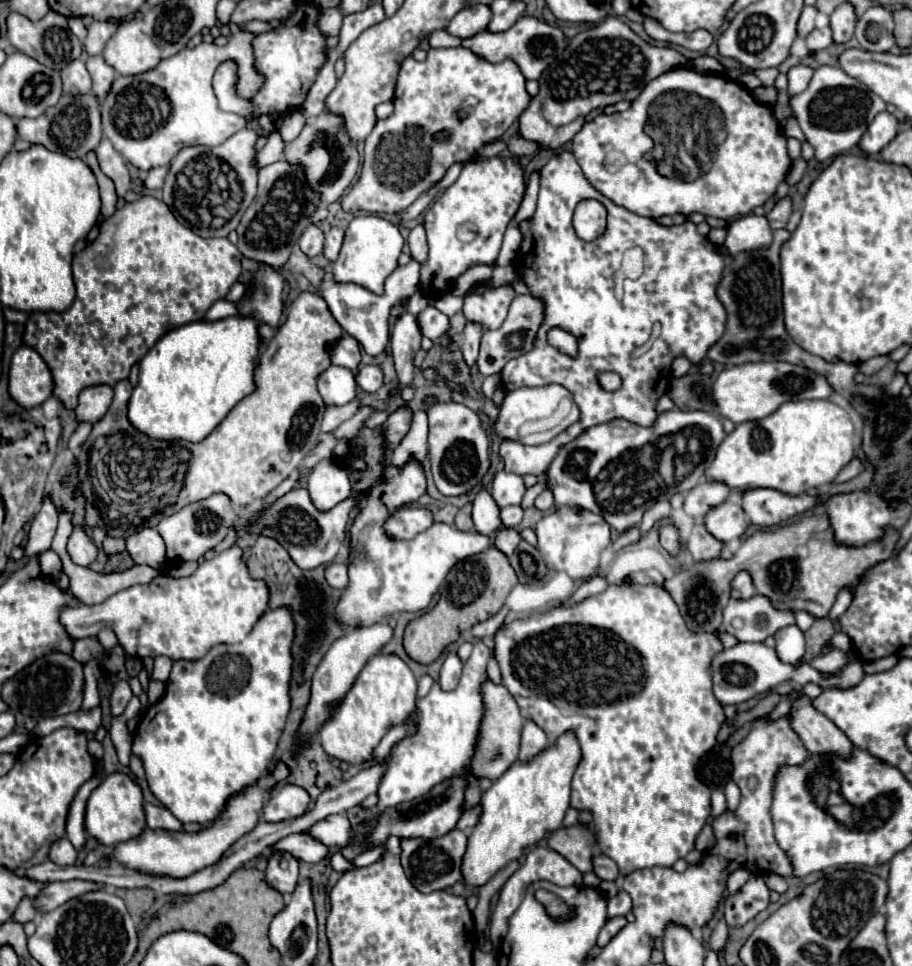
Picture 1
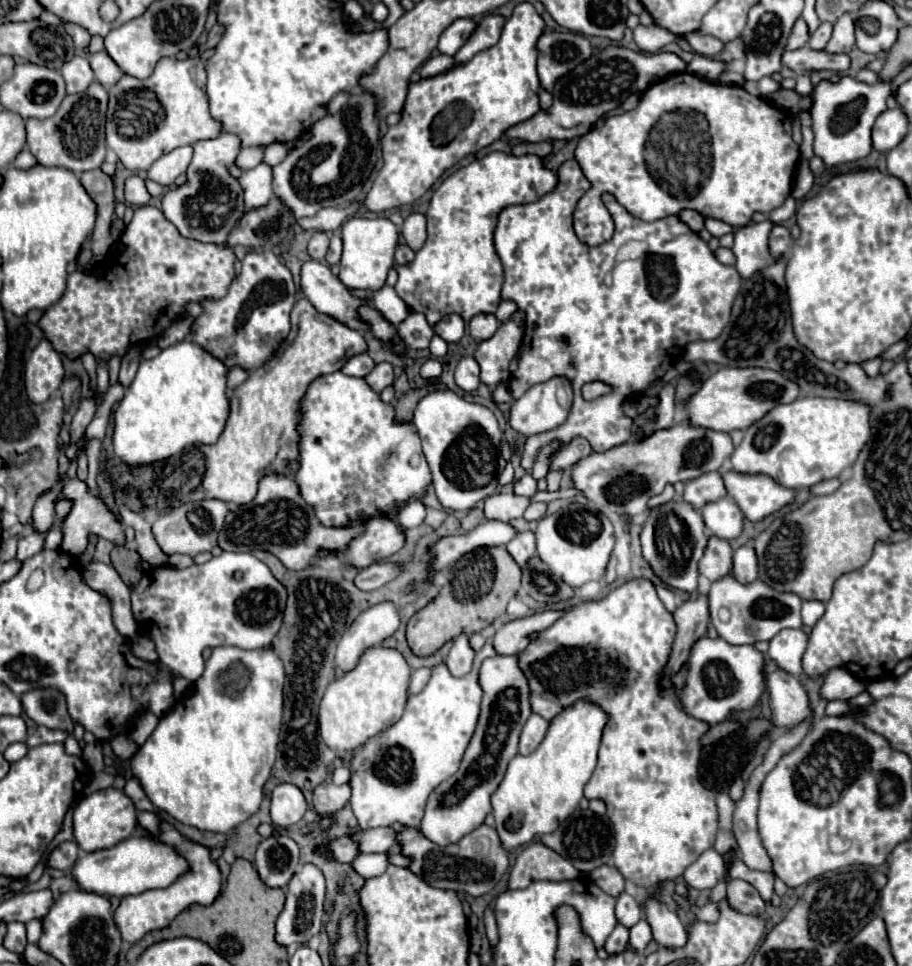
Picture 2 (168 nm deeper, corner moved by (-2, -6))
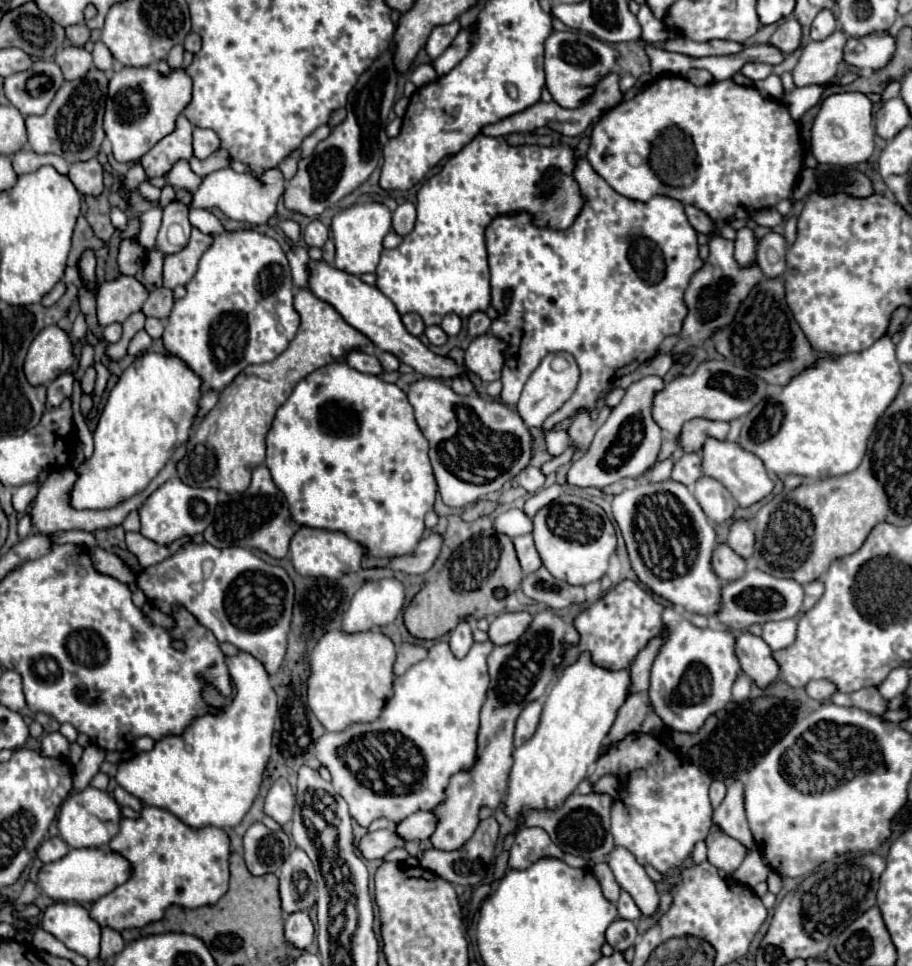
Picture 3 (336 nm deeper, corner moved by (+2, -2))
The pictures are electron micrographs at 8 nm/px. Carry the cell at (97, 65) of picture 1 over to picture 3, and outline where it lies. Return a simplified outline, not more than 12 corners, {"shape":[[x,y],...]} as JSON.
{"shape":[[98,40],[94,42],[94,66],[108,72],[114,58]]}

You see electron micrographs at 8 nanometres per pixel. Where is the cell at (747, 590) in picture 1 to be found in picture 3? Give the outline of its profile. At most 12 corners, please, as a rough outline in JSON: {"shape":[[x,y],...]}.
{"shape":[[736,518],[730,526],[728,546],[742,558],[754,552],[750,520]]}

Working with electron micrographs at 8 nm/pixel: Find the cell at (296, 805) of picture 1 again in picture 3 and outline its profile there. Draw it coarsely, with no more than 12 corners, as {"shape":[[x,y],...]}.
{"shape":[[278,778],[266,794],[264,814],[280,824],[292,820],[294,792]]}

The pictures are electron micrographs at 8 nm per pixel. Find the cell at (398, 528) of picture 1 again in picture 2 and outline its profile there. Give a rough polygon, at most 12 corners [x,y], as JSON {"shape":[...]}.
{"shape":[[376,516],[346,556],[356,568],[396,554],[406,534],[388,518]]}

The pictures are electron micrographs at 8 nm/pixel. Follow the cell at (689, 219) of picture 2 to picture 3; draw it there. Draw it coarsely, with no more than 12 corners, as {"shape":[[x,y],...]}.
{"shape":[[686,206],[692,228],[710,234],[710,254],[684,294],[688,314],[674,354],[728,328],[758,264],[734,260],[734,240],[702,210]]}

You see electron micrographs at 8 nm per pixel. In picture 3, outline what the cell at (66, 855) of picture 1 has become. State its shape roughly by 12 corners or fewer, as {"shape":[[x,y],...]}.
{"shape":[[48,838],[38,846],[36,856],[48,862],[66,856],[68,846],[62,838]]}

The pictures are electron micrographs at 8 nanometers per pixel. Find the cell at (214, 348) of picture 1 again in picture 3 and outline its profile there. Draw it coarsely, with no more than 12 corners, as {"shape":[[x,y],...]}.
{"shape":[[138,356],[106,400],[74,510],[146,490],[188,440],[198,376]]}

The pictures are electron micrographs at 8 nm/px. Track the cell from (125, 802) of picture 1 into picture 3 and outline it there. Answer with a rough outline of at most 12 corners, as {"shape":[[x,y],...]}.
{"shape":[[98,788],[68,796],[58,814],[70,848],[98,848],[118,832],[120,806]]}

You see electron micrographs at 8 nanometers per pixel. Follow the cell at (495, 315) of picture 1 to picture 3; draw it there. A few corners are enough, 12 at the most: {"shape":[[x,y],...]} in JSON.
{"shape":[[484,312],[468,318],[468,334],[482,336],[490,330],[492,320]]}

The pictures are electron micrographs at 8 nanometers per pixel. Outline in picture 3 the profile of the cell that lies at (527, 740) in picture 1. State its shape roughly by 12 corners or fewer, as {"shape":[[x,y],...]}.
{"shape":[[526,704],[516,720],[514,746],[530,740],[538,728],[542,704]]}

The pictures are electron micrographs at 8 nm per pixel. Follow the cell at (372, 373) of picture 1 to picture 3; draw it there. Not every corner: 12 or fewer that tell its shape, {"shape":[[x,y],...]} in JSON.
{"shape":[[378,350],[384,372],[398,370],[400,360],[394,354]]}

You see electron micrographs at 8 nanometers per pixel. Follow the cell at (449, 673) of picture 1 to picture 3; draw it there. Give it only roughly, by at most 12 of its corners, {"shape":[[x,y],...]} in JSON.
{"shape":[[462,620],[450,632],[450,650],[462,658],[472,648],[472,628]]}

